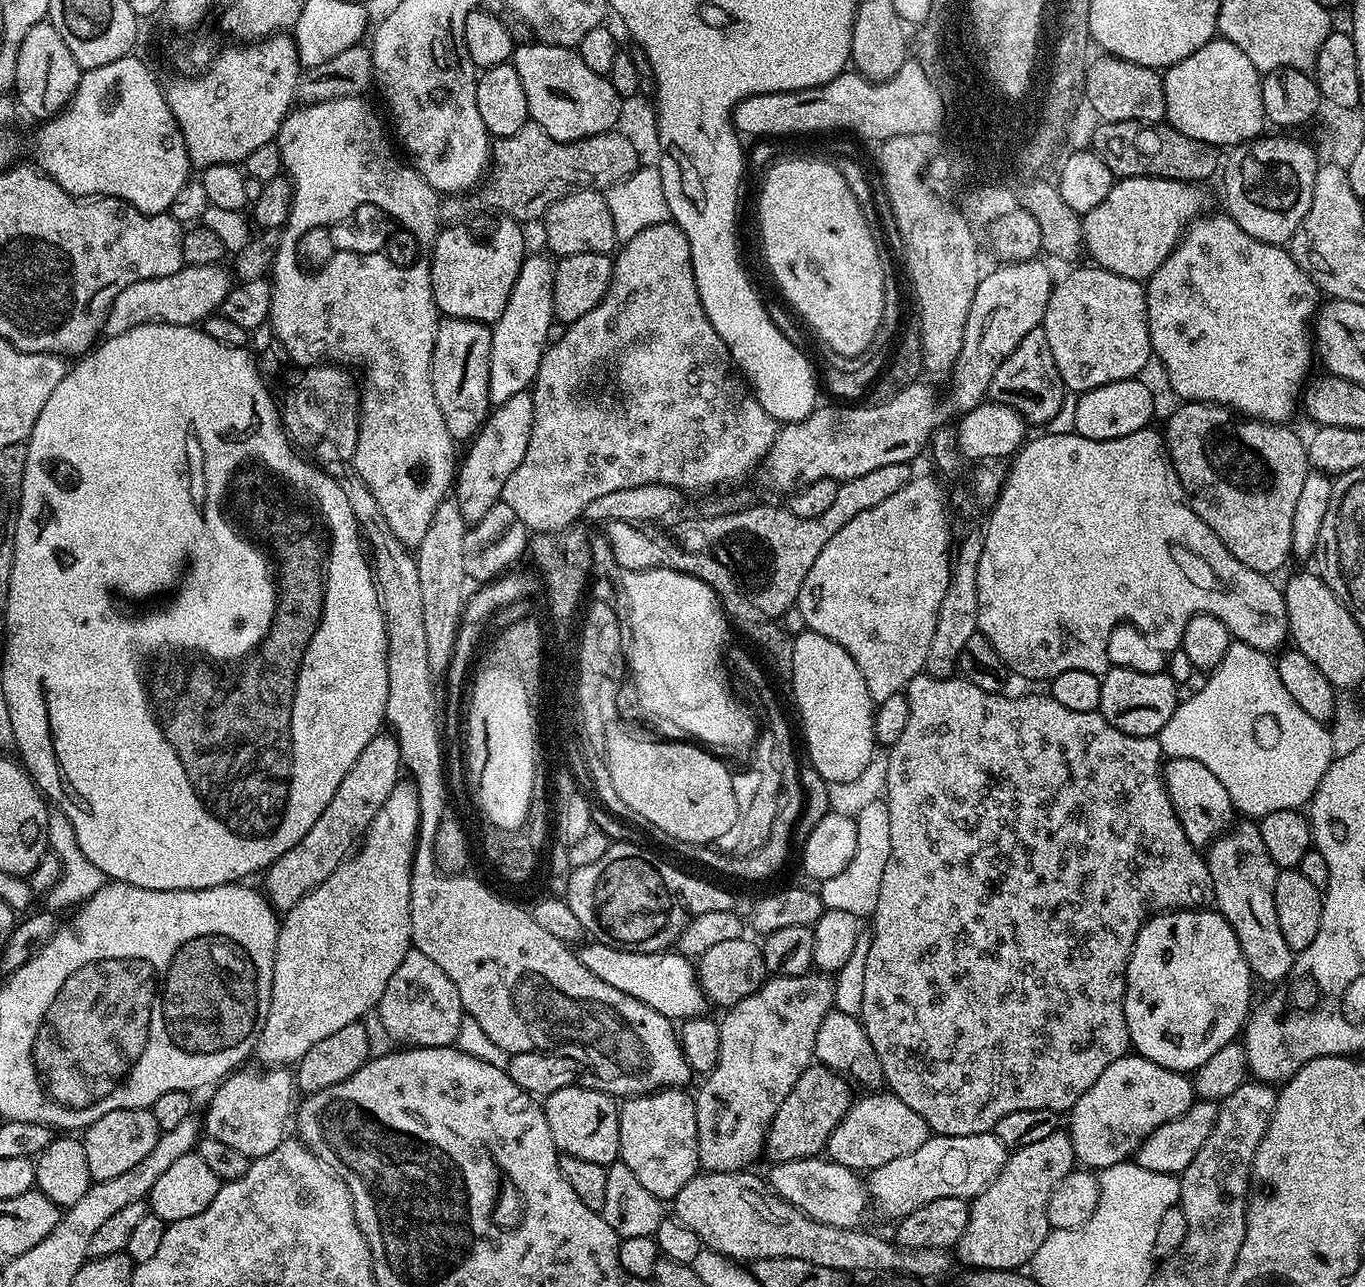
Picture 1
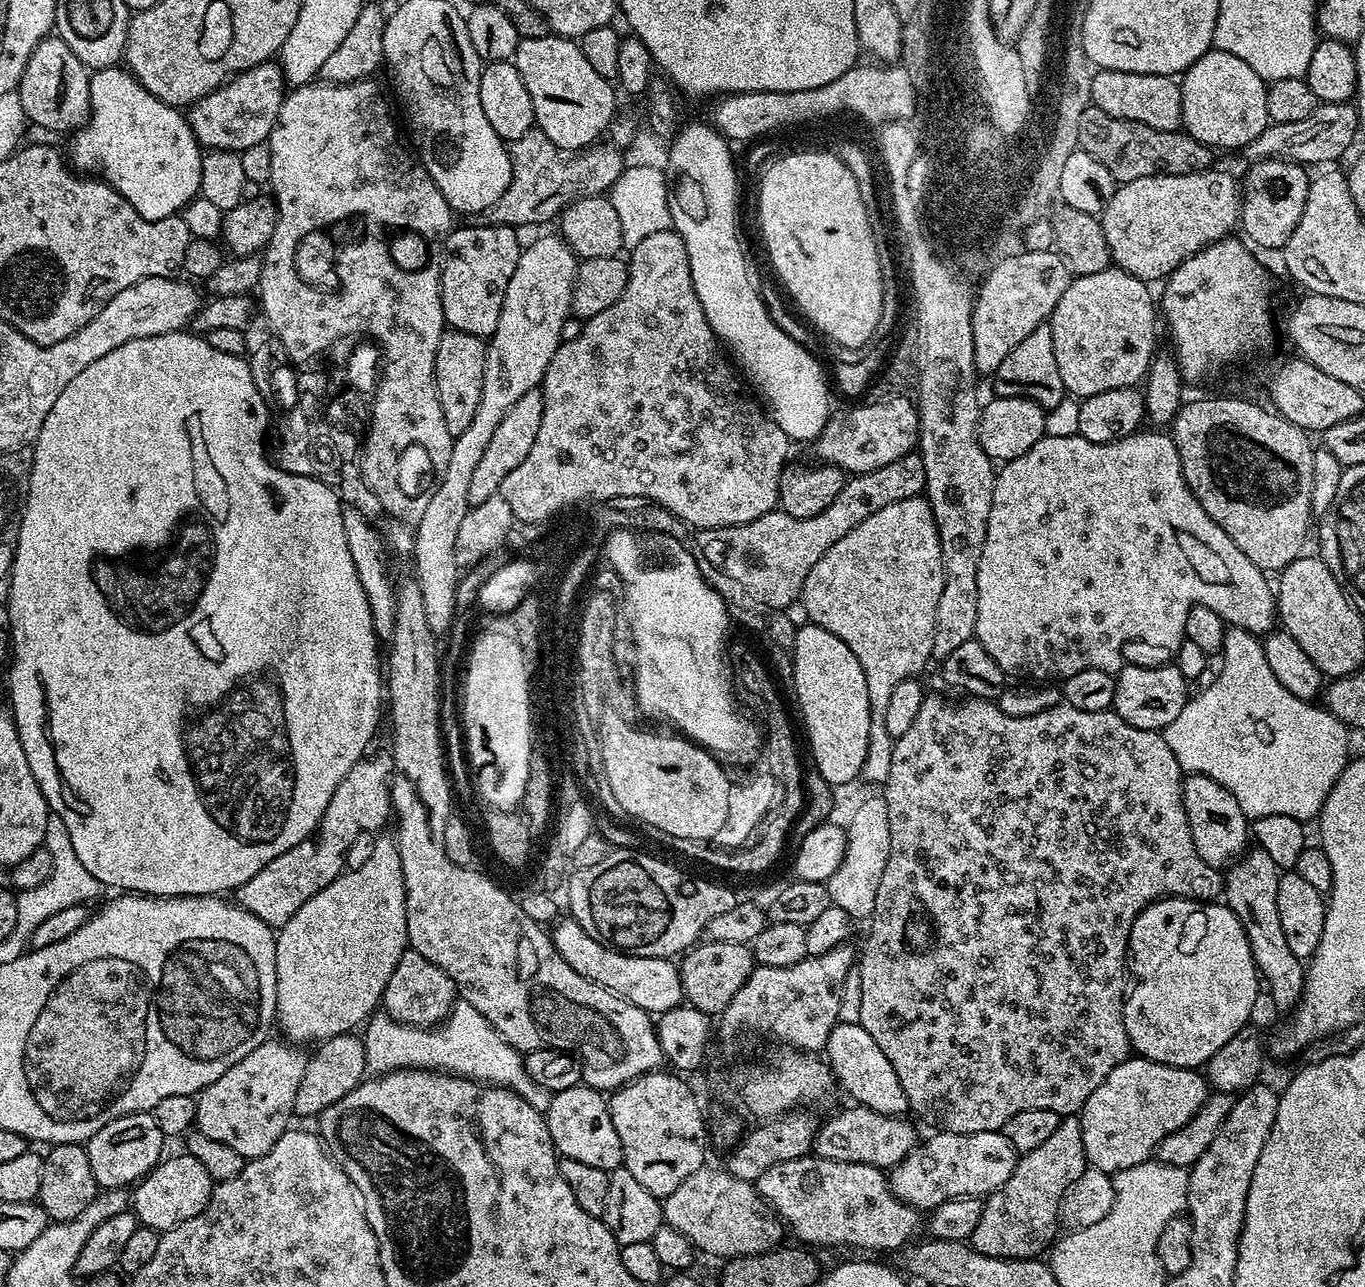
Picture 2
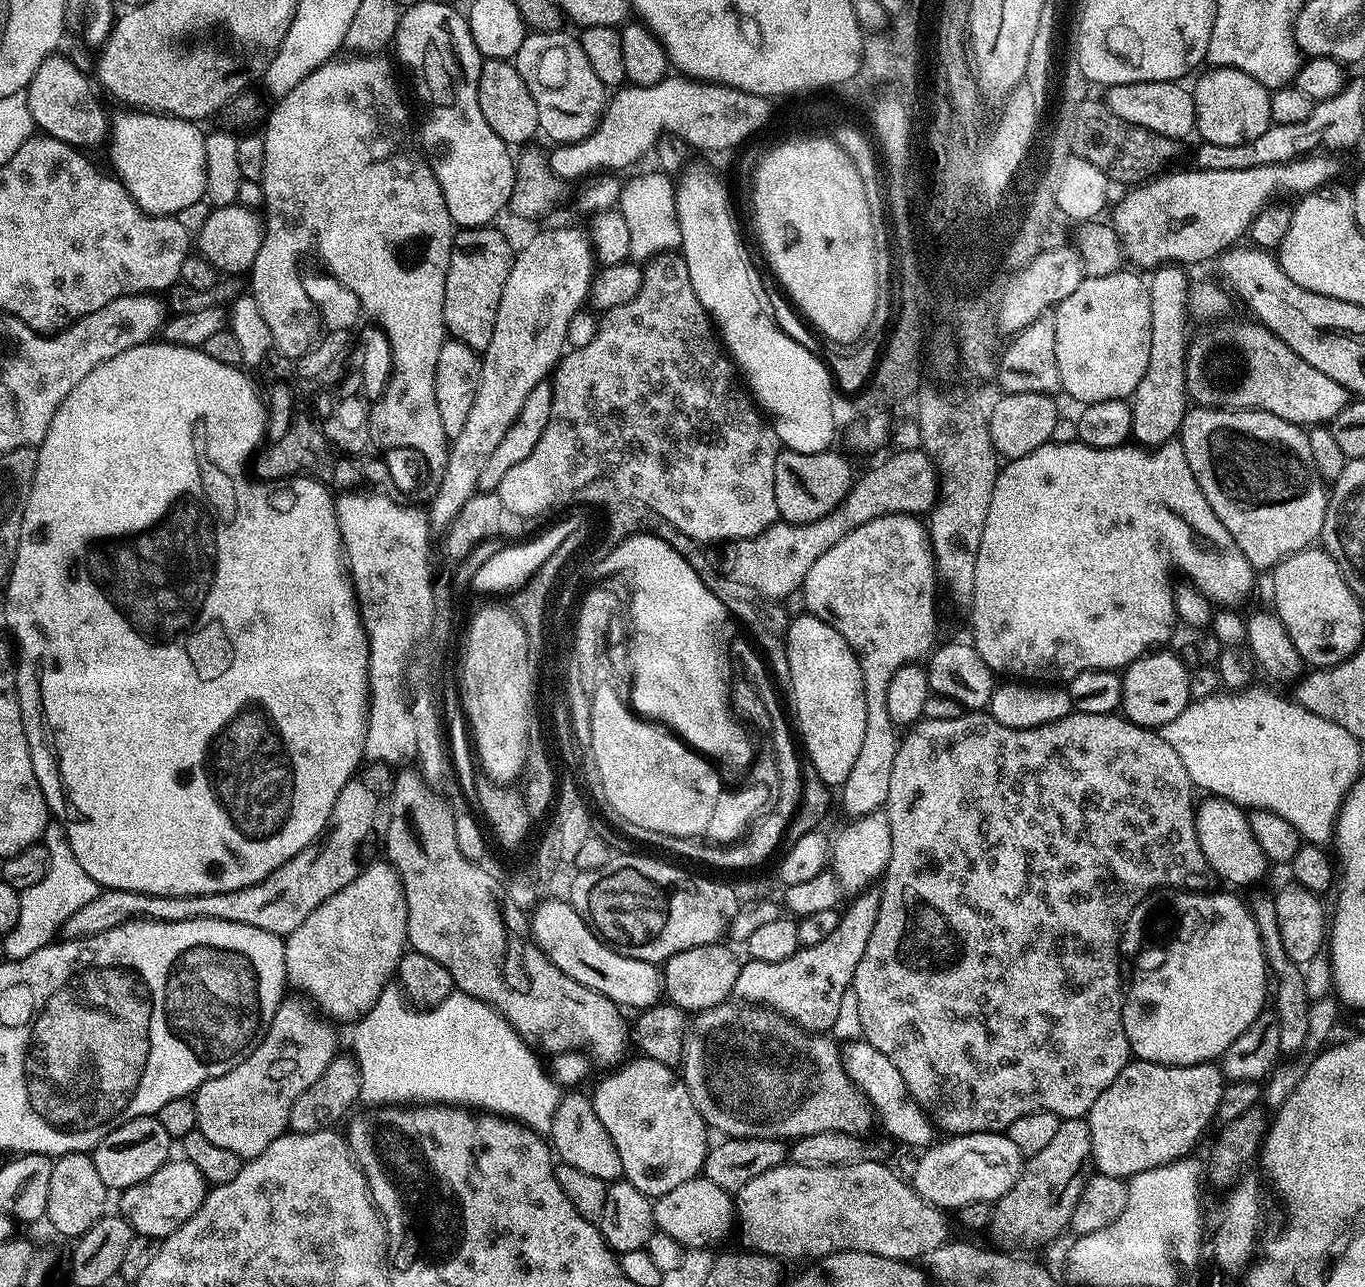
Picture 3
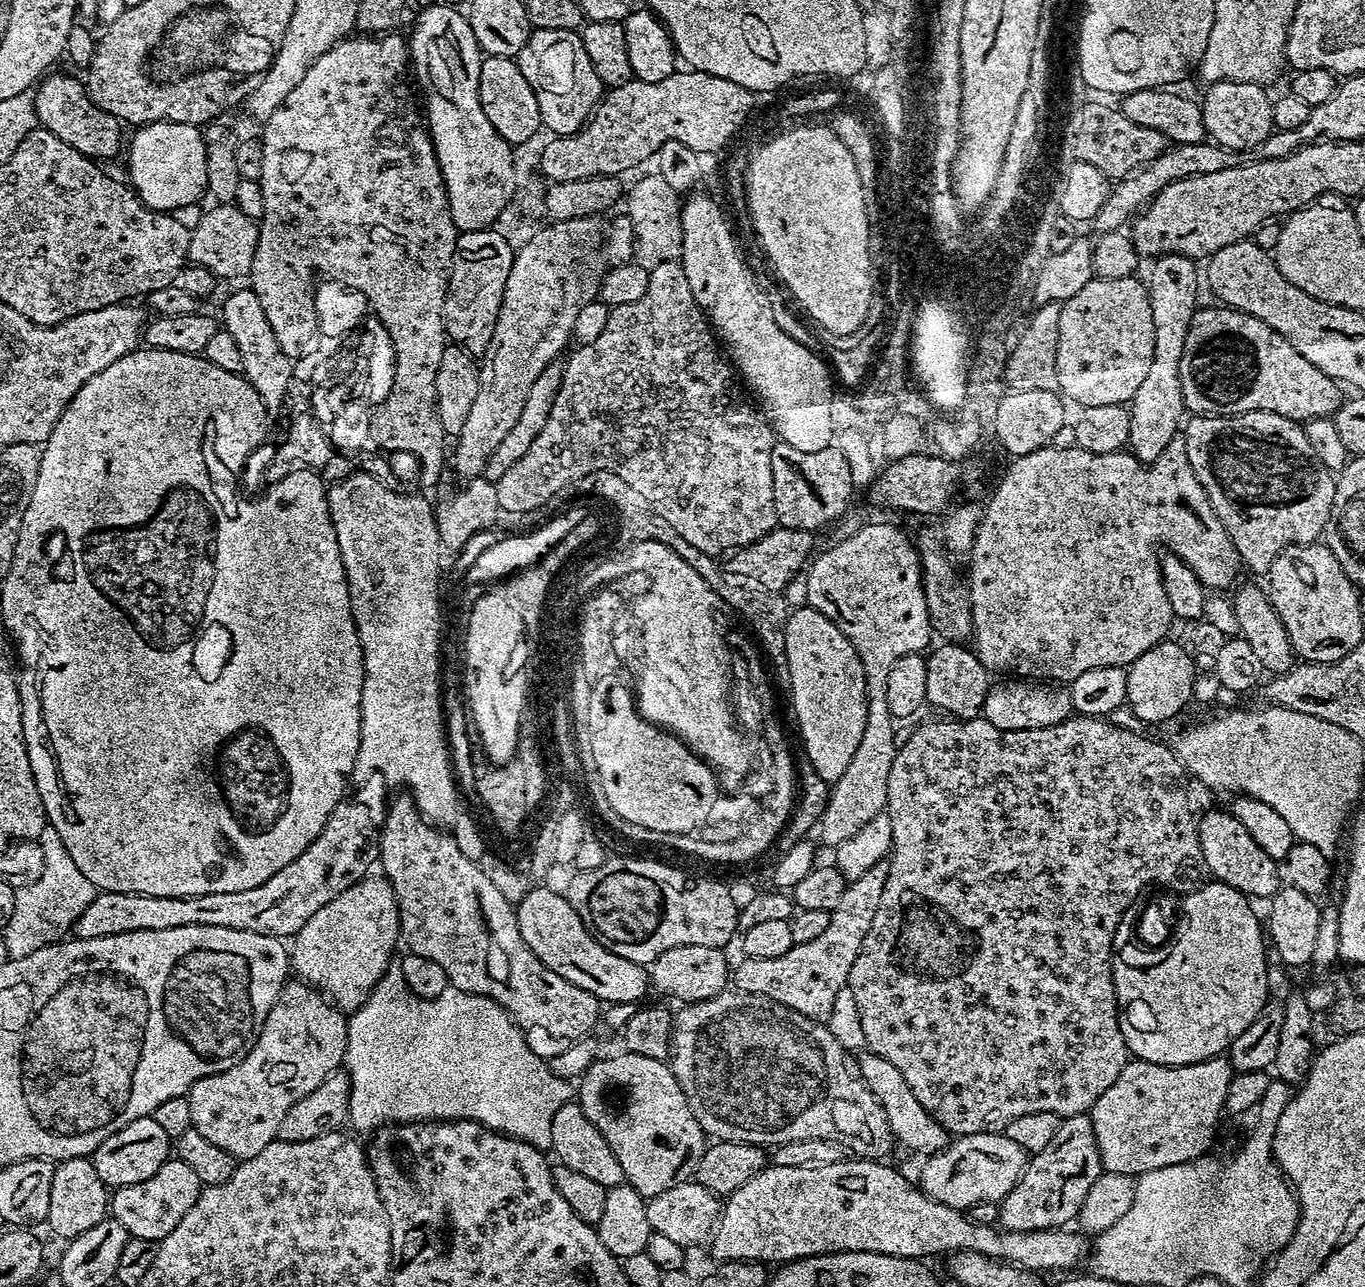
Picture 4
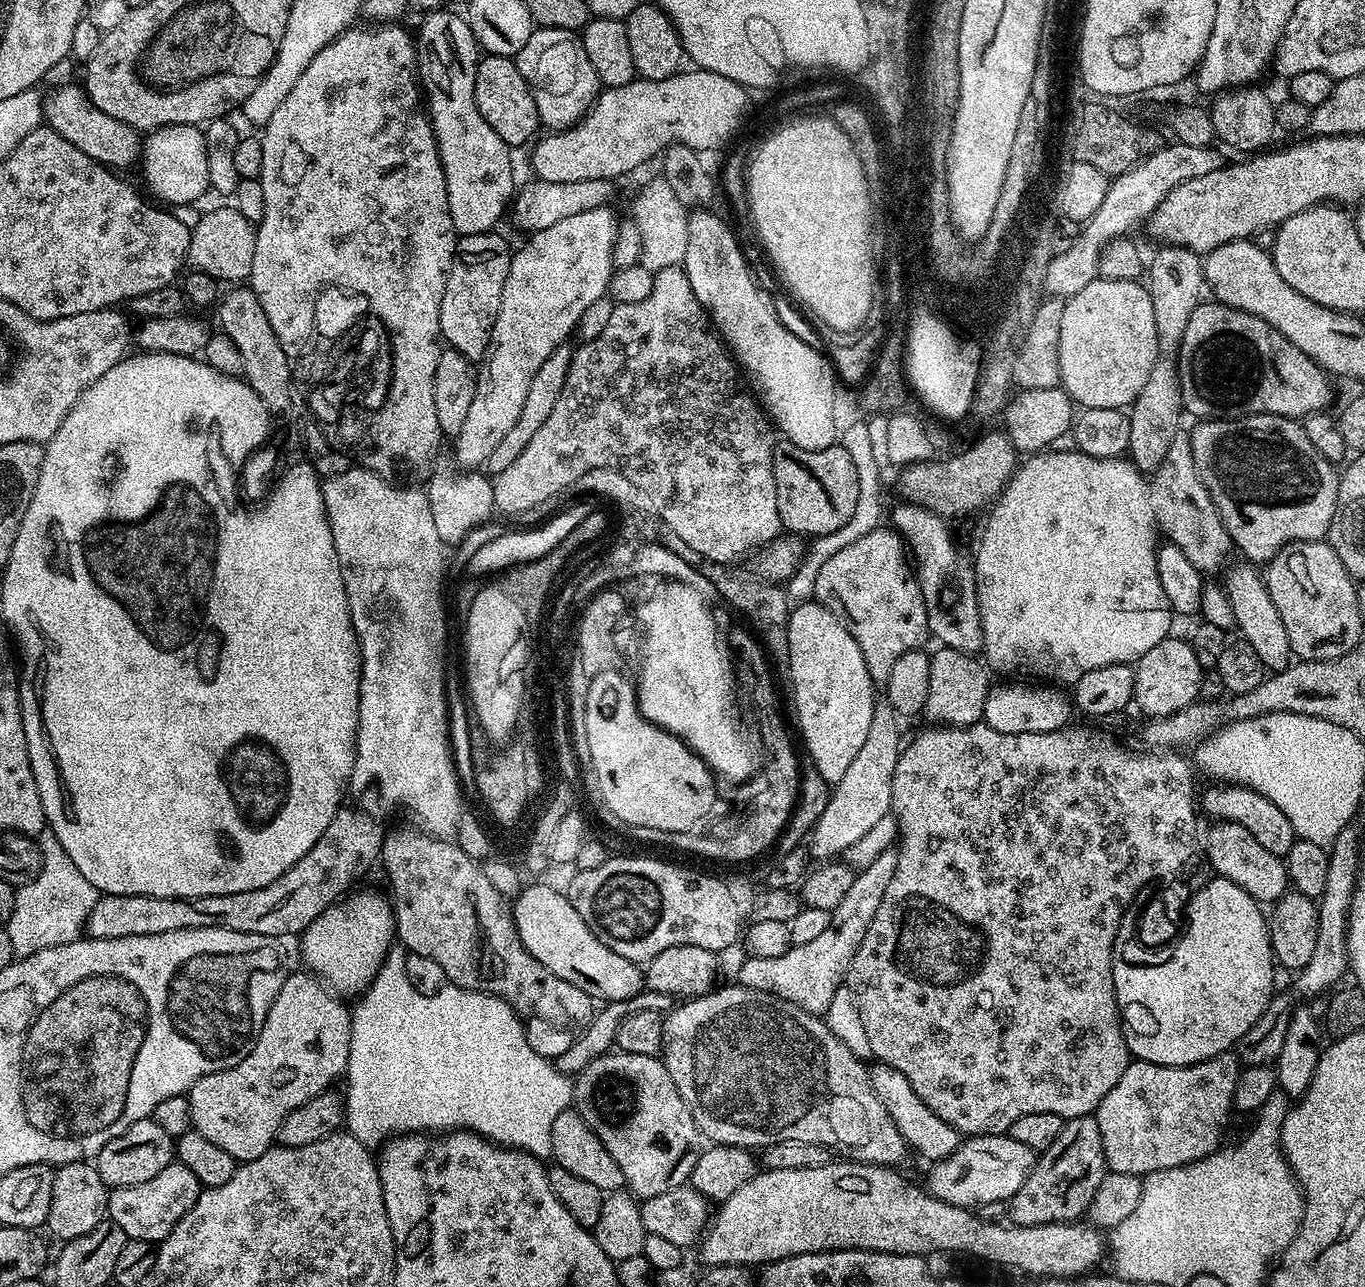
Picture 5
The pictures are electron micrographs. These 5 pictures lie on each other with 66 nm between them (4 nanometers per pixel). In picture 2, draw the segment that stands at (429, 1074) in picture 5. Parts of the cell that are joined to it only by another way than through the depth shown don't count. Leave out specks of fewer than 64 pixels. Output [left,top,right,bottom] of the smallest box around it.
[362,999,550,1109]

